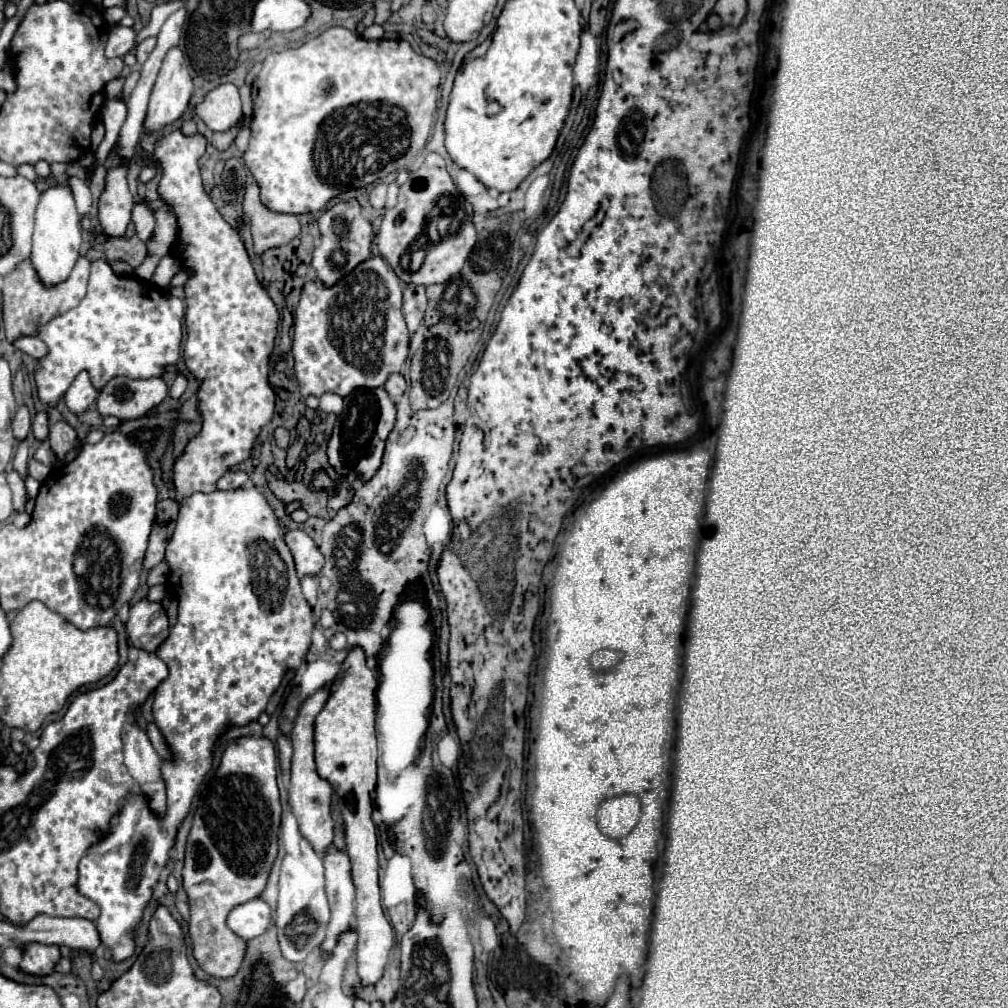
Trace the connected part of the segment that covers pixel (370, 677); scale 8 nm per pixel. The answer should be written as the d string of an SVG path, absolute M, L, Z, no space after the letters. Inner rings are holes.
M352 648L332 682L330 696L314 720L314 760L318 774L330 782L340 798L346 824L346 852L352 860L352 878L356 886L356 970L362 986L376 984L394 946L394 930L384 916L378 888L378 838L372 822L372 790L376 786L376 672L366 668L362 648Z

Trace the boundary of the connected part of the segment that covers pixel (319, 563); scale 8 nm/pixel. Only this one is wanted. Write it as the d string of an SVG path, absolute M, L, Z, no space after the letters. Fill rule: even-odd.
M290 530L286 532L286 544L294 556L296 562L296 572L300 576L300 580L304 576L314 576L322 570L324 566L324 556L320 554L318 546L314 544L314 540L302 532L302 530Z

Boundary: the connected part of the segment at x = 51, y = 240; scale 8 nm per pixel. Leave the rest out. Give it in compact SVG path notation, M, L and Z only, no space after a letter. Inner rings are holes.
M68 184L52 186L40 194L40 202L36 208L36 226L34 226L34 244L30 260L38 270L38 276L44 284L58 284L70 276L76 260L78 250L82 244L82 228L80 228L80 214L76 212L74 196Z

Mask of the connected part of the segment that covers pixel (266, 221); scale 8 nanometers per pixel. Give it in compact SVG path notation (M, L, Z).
M250 184L244 192L242 210L250 222L252 238L254 238L254 252L262 254L270 248L284 246L300 234L298 216L292 214L278 214L268 210L258 198L258 186Z

